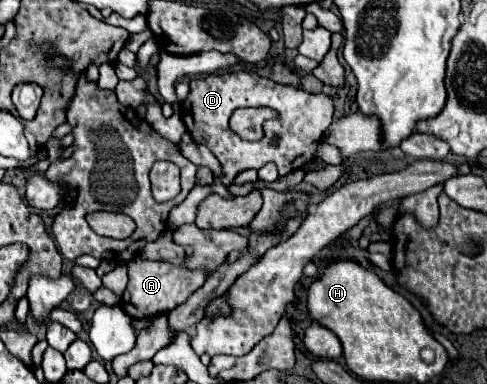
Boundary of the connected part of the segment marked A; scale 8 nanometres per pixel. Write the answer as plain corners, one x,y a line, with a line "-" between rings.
132,259
128,263
128,287
122,295
122,309
136,319
142,317
156,317
160,313
166,313
178,305
182,305
202,283
204,283
206,271
190,271
186,267
176,267
162,261
142,261

